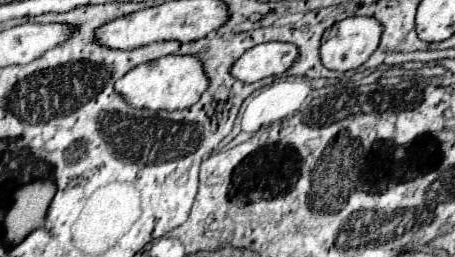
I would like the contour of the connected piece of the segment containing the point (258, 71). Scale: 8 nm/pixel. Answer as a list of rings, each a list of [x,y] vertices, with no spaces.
[[[264,42],[248,52],[244,52],[234,68],[232,74],[242,82],[256,82],[268,76],[284,74],[296,60],[300,58],[298,46],[288,42]]]

